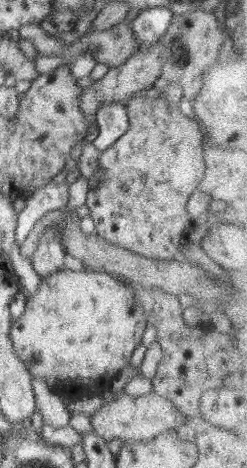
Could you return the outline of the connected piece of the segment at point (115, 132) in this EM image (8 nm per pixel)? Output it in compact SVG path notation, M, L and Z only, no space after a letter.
M115 103L103 106L98 112L97 122L99 135L93 144L100 151L109 148L131 128L124 104Z

